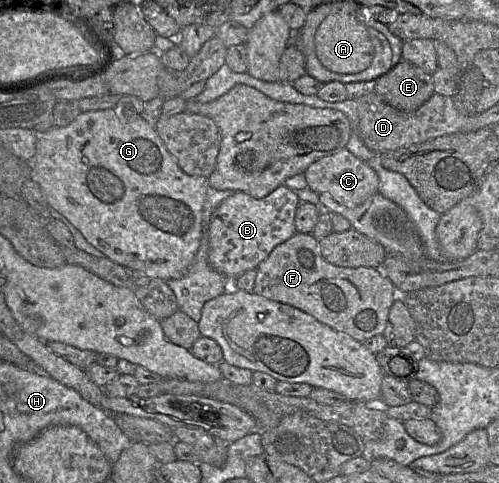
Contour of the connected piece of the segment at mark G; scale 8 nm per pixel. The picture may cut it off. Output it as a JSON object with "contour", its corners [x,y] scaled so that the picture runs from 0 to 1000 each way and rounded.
{"contour":[[[226,224],[164,232],[138,259],[130,263],[106,261],[78,280],[62,346],[64,371],[80,383],[98,427],[136,453],[168,493],[208,530],[244,551],[329,582],[361,578],[377,563],[401,509],[405,437],[421,385],[415,366],[377,362],[359,346],[317,280],[307,251],[285,240],[273,248],[244,251]]]}

